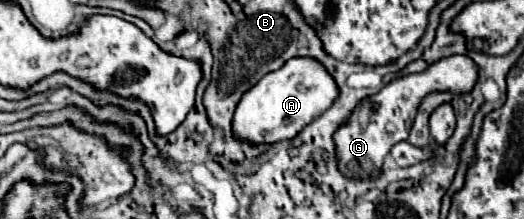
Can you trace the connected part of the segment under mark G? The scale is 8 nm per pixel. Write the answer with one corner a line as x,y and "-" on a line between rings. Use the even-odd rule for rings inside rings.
450,55
450,57
444,57
436,63
432,63
422,73
406,75
402,79
394,79
392,83
388,83
380,93
370,97
376,103
376,111
370,117
366,127
358,125
358,117
352,117
334,135
336,147
338,147
338,165
340,165
342,173
358,175
362,179
376,177
380,173
382,161
384,161
384,157
390,149
392,149
394,161
400,167
408,167
408,165
416,165
416,163
432,159
434,157
432,147
414,147
414,145
408,145
408,141
404,141
404,139
408,139
410,127
414,123
414,115
416,115
422,99
430,93
436,93
436,91
438,93
450,91
450,93
456,93
456,95
470,93
474,89
476,81
478,81
478,77
480,77
480,69
468,55

